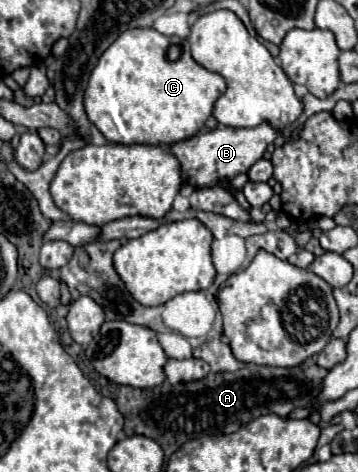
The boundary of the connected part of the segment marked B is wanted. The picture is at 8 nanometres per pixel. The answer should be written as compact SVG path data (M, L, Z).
M263 122L255 128L227 128L219 126L215 130L201 130L197 136L177 142L171 146L171 152L181 162L183 182L191 186L211 186L217 184L221 178L235 178L241 172L247 172L257 160L263 158L269 144L273 144L279 136L279 130L273 128L269 122Z

